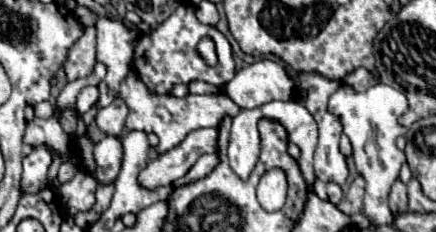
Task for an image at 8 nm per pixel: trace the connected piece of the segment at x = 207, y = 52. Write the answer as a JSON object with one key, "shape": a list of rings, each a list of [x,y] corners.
{"shape":[[[210,37],[200,39],[200,43],[196,45],[196,51],[198,51],[198,55],[200,55],[204,61],[218,61],[218,59],[216,59],[216,49],[214,49],[214,41],[212,41]]]}

